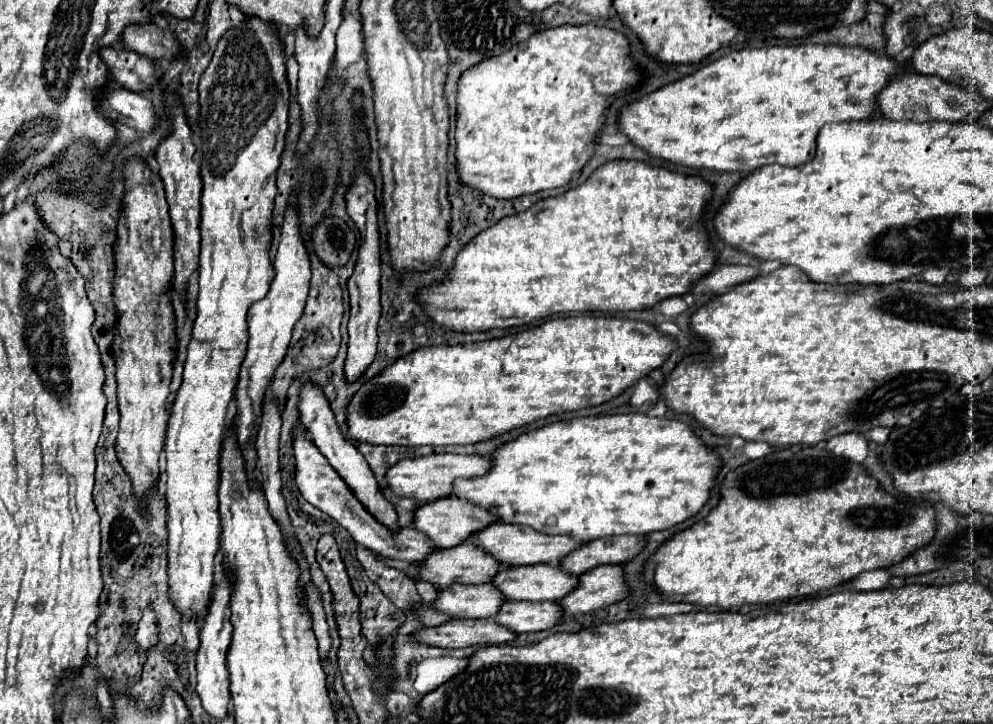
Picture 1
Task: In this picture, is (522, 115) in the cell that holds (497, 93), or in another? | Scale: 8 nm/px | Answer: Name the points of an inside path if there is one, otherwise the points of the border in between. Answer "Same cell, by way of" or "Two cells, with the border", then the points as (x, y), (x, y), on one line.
Same cell, by way of (513, 99)

